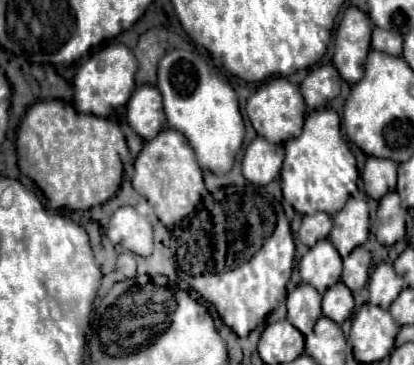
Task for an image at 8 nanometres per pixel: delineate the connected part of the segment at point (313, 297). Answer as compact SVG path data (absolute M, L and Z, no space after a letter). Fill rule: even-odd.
M300 284L288 294L288 320L302 332L308 334L314 322L320 318L322 296L312 286Z

